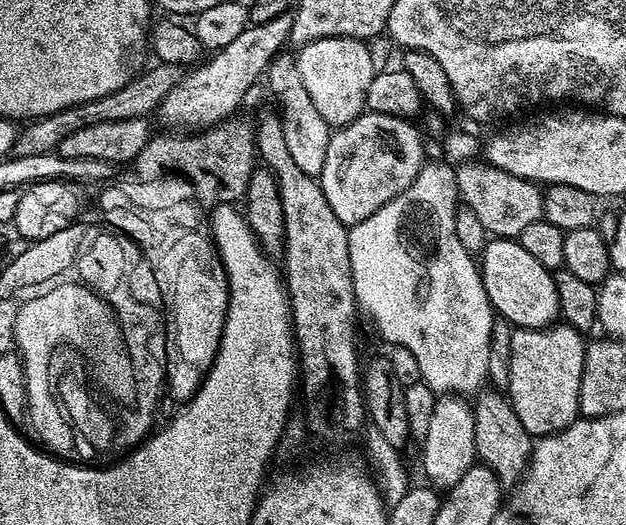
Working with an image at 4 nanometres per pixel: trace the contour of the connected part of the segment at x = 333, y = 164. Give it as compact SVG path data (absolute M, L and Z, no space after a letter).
M365 112L354 122L333 133L319 180L331 209L344 224L356 226L365 223L381 208L378 204L372 204L372 196L376 196L376 192L372 192L372 188L376 188L376 184L372 184L372 172L376 172L376 168L372 168L372 160L368 160L368 156L376 156L376 120L392 120L394 117Z

